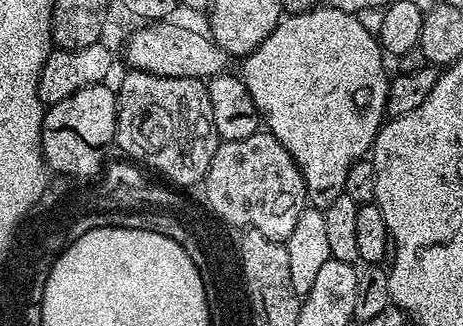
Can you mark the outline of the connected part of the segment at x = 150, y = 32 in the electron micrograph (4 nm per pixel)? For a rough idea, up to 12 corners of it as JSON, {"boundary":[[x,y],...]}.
{"boundary":[[169,20],[126,41],[131,70],[209,79],[228,54],[205,32]]}

